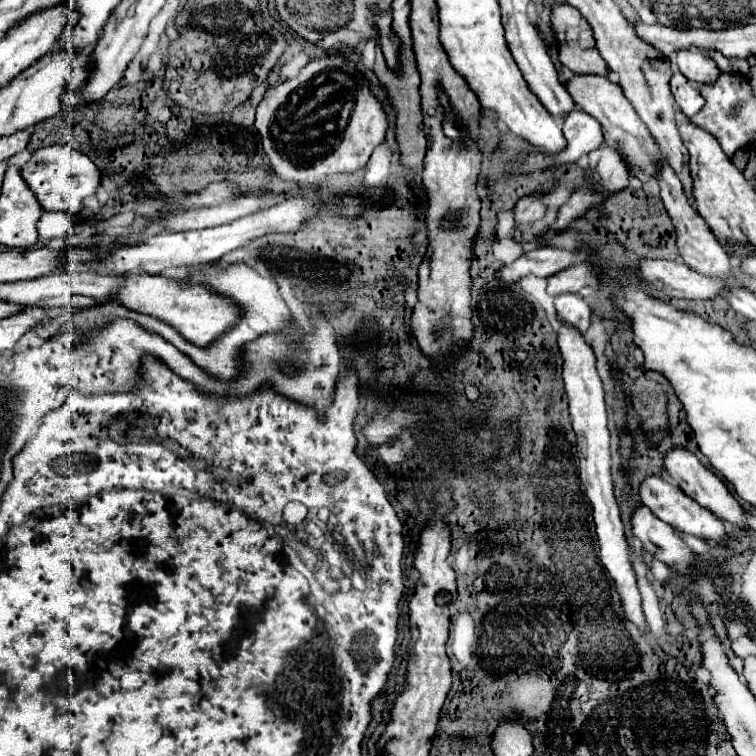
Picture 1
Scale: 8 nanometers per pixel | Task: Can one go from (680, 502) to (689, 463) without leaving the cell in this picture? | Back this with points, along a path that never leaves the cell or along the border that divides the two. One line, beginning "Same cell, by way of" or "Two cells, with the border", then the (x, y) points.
Two cells, with the border (674, 484), (685, 492), (687, 496), (696, 500), (703, 508), (713, 512), (715, 516), (718, 516), (728, 526)

